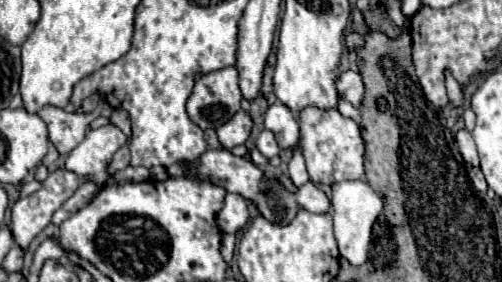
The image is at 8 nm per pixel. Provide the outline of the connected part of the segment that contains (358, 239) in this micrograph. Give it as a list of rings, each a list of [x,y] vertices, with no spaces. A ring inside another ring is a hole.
[[[365,180],[339,182],[333,184],[331,190],[333,190],[331,206],[333,206],[333,222],[335,222],[335,238],[339,244],[339,254],[347,258],[351,266],[363,266],[368,259],[373,222],[383,210],[383,200]]]

